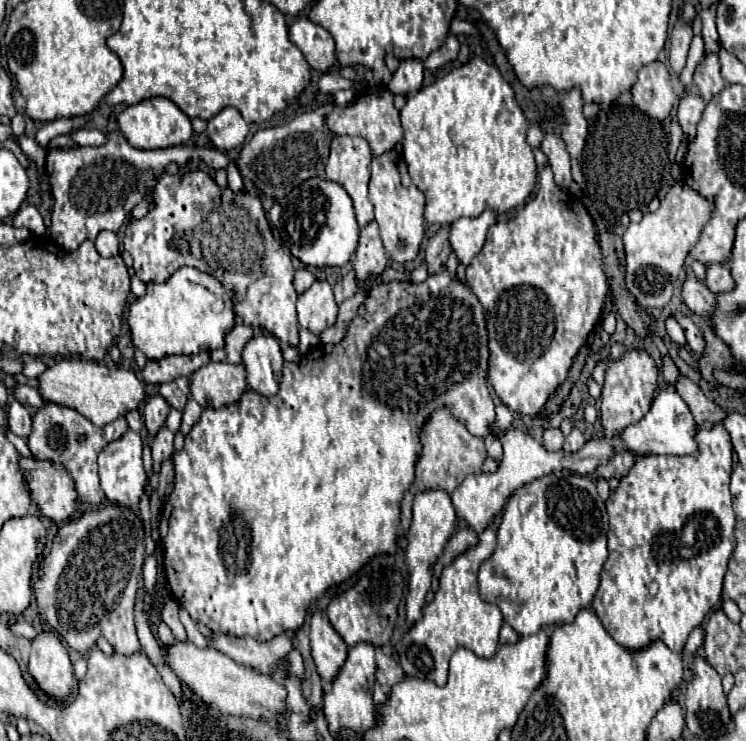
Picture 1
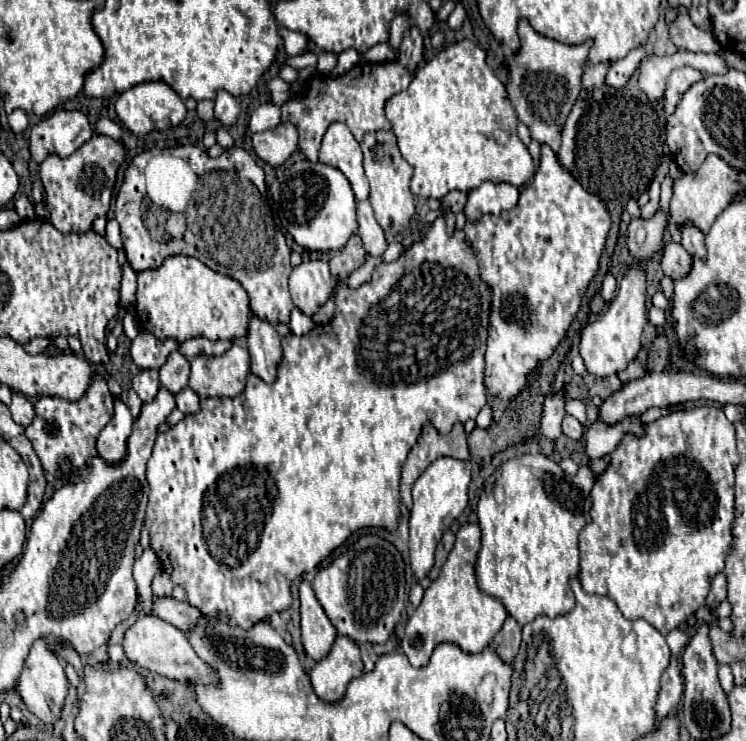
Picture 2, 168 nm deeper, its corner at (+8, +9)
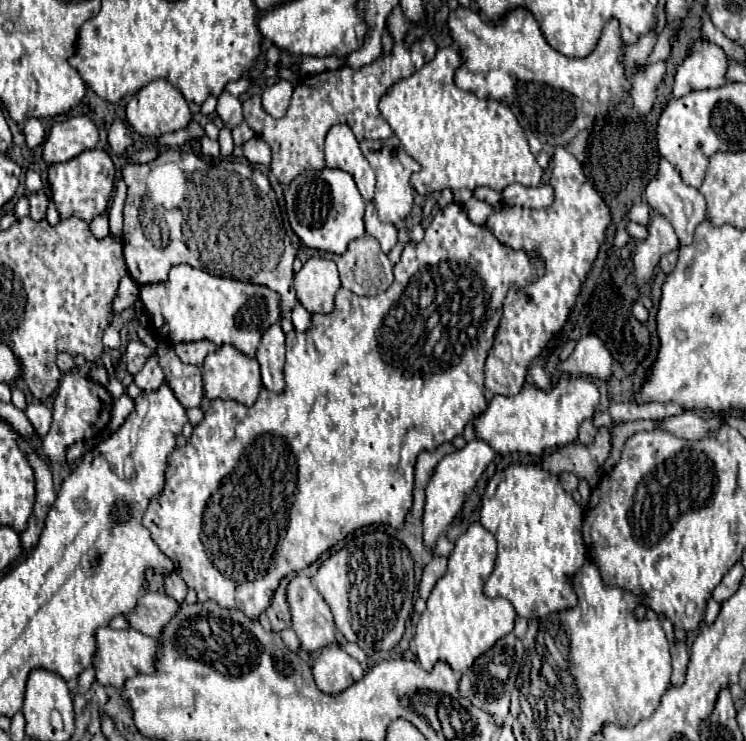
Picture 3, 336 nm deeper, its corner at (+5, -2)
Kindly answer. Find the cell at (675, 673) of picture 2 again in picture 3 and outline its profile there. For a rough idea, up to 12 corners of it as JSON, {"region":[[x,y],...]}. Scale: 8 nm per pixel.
{"region":[[672,643],[670,683],[680,687],[686,679],[688,651],[682,643]]}

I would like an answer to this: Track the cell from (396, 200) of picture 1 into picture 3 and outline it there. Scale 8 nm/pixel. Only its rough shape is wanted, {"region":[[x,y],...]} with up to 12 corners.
{"region":[[398,137],[360,141],[376,173],[382,223],[412,211],[410,175],[418,169]]}

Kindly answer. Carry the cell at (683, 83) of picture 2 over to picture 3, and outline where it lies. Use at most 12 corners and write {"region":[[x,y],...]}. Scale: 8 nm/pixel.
{"region":[[694,43],[676,71],[674,97],[722,87],[726,53]]}

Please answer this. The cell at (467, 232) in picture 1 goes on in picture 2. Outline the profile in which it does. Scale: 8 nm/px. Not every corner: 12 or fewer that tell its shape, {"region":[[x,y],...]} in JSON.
{"region":[[485,182],[469,194],[465,214],[483,214],[515,208],[519,188]]}

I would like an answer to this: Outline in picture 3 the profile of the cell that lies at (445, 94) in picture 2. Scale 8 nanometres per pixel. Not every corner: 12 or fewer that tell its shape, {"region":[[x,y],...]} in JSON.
{"region":[[454,47],[380,101],[418,195],[542,169],[514,113],[454,83]]}

